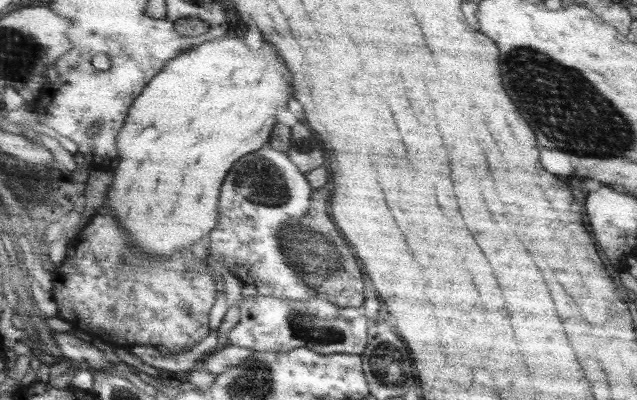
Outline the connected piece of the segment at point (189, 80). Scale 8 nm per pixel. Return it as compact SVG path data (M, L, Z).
M225 36L225 38L203 42L199 46L181 53L169 64L166 64L166 67L143 90L141 96L135 100L134 106L130 108L126 118L127 126L122 126L121 132L123 134L118 134L119 158L114 169L114 179L107 194L108 206L119 219L119 222L122 222L127 234L130 234L131 242L135 242L135 250L139 250L139 254L147 254L151 258L169 258L169 256L177 254L179 250L183 250L187 246L193 246L195 242L202 242L203 238L210 236L220 219L220 194L222 193L222 184L227 178L227 172L232 169L231 166L239 159L262 149L265 145L269 145L271 135L274 133L274 126L277 125L277 122L275 122L277 106L285 106L289 102L291 94L293 94L291 74L289 74L287 66L281 62L279 54L267 42L259 52L249 52L243 38Z

